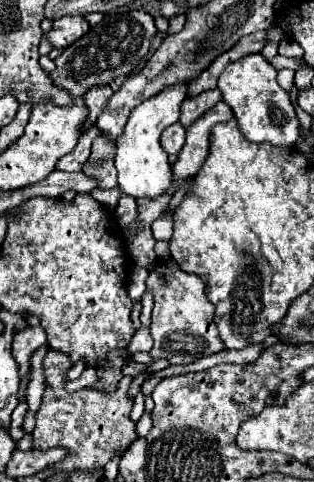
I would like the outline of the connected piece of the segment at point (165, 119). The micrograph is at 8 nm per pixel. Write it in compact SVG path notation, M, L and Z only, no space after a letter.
M180 82L132 110L124 126L124 132L116 142L118 186L124 194L138 200L138 198L158 198L170 190L174 182L174 174L172 174L172 164L168 162L168 154L160 146L160 134L166 126L178 122L180 104L184 98L186 98L186 82Z

